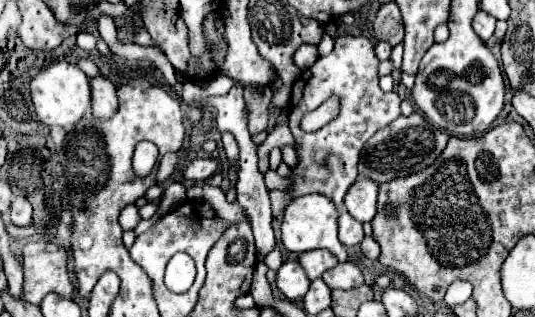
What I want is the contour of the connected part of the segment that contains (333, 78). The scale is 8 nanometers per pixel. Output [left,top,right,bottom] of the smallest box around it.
[284,34,402,208]

